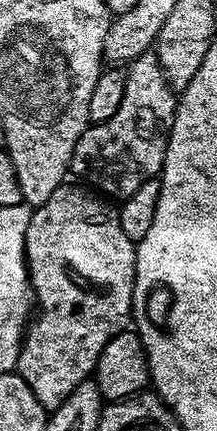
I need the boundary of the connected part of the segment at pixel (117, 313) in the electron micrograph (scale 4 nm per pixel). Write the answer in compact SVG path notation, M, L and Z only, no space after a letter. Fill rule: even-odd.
M63 183L56 187L56 191L48 195L45 203L31 212L26 232L26 270L30 272L30 288L36 302L36 320L27 328L26 336L22 339L16 372L26 380L28 387L32 387L32 395L36 395L36 399L47 411L60 407L60 403L64 403L64 399L72 395L77 385L93 374L100 359L100 351L104 351L106 344L116 335L127 332L134 311L136 242L124 235L124 227L120 227L118 209L115 206L105 205L110 203L101 196L91 195L81 184L70 184ZM62 255L72 265L78 265L84 275L88 275L88 293L72 291L72 287L64 281L58 269L58 259L62 259Z

